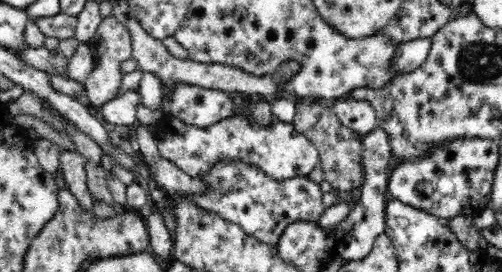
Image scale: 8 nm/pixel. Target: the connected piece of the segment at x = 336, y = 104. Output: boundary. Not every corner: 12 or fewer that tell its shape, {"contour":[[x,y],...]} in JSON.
{"contour":[[349,96],[330,103],[361,139],[376,128],[375,109]]}

